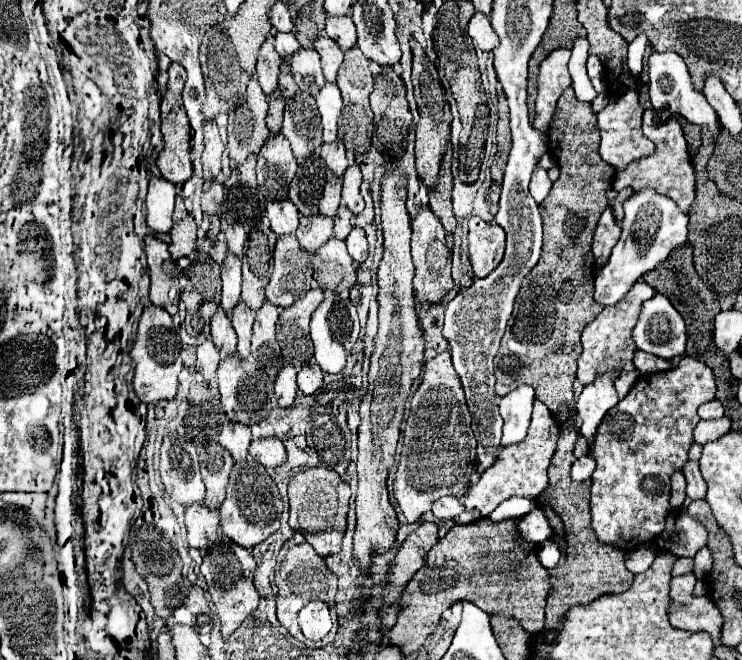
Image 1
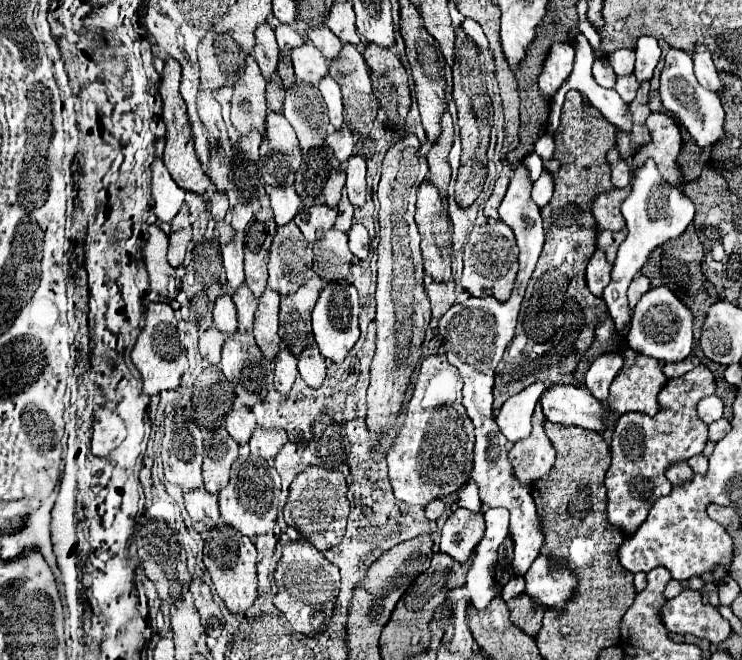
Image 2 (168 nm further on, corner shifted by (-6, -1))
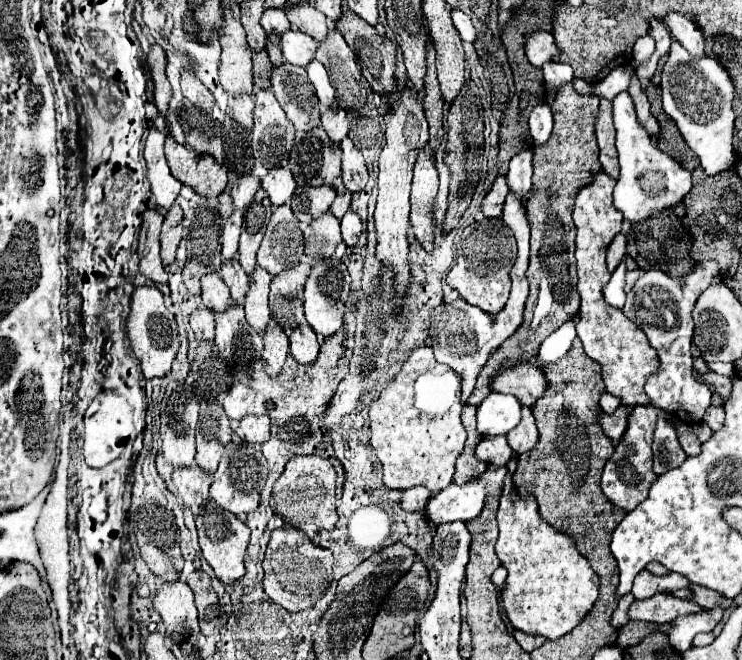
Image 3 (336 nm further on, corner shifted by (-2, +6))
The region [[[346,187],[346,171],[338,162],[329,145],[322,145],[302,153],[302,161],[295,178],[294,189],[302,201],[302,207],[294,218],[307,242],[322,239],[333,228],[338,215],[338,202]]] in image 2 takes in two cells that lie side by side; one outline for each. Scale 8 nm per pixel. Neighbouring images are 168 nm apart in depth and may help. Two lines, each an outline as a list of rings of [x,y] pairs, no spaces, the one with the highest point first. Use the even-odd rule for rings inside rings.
[[[322,145],[302,153],[302,161],[295,178],[294,189],[304,207],[338,206],[346,187],[346,171],[329,145]]]
[[[302,206],[294,221],[307,242],[316,242],[316,240],[324,238],[325,233],[334,227],[337,215],[338,209],[336,207]]]

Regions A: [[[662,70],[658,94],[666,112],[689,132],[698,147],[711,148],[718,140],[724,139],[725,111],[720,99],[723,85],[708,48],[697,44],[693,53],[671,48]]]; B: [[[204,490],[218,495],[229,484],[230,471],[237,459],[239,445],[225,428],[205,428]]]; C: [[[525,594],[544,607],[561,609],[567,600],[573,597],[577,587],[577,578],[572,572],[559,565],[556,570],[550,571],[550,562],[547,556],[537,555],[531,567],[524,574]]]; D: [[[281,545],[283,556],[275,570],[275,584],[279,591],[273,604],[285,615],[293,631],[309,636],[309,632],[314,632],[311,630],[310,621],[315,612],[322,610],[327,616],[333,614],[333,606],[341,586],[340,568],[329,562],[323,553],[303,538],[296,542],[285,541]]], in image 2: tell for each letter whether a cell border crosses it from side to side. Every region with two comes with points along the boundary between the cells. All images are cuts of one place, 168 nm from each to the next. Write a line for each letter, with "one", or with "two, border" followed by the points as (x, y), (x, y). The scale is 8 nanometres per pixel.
A: two, border (691, 53), (693, 72), (696, 79), (719, 97)
B: one
C: one
D: one

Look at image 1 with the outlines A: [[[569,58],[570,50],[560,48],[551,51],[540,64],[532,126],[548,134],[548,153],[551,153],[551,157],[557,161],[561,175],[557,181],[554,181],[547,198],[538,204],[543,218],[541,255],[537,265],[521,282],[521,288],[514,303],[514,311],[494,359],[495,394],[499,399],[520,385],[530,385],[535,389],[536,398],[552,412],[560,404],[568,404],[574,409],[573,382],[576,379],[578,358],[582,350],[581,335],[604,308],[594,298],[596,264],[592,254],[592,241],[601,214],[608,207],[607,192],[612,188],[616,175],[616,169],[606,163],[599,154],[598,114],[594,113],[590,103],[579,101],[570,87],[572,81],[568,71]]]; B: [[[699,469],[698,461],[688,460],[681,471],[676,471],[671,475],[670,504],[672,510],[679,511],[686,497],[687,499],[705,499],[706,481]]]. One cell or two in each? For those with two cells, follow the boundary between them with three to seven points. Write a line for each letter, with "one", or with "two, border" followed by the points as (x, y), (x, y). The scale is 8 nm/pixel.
A: two, border (569, 87), (556, 101), (547, 132)
B: two, border (682, 471), (685, 477), (686, 496)

